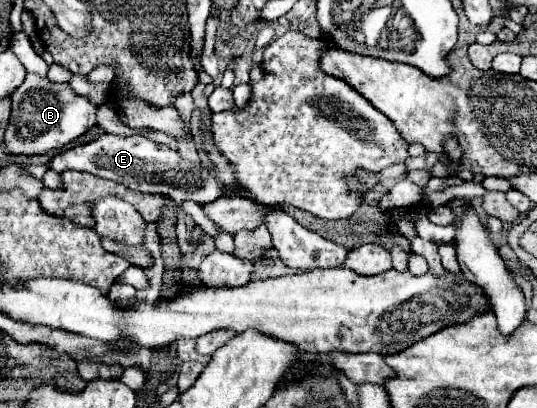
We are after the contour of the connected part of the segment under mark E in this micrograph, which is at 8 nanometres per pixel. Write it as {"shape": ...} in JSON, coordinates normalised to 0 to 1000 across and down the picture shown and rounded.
{"shape":[[[190,328],[175,348],[134,358],[115,368],[93,392],[93,412],[104,422],[119,417],[149,417],[168,422],[186,436],[212,441],[220,451],[231,451],[235,461],[261,466],[261,471],[283,471],[283,475],[309,475],[324,495],[361,490],[369,500],[399,495],[413,480],[410,446],[376,407],[361,407],[346,387],[331,382],[320,363],[305,353],[291,353],[264,333],[212,333],[212,328]]]}

